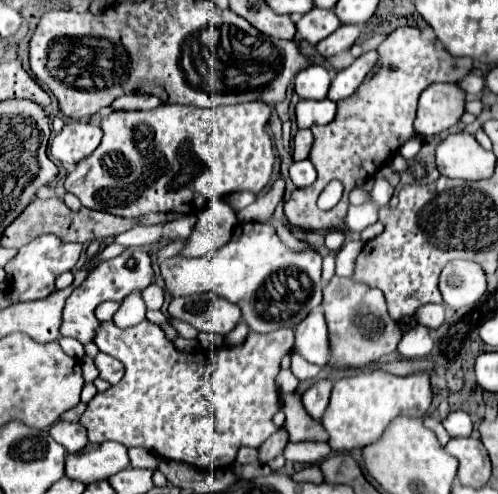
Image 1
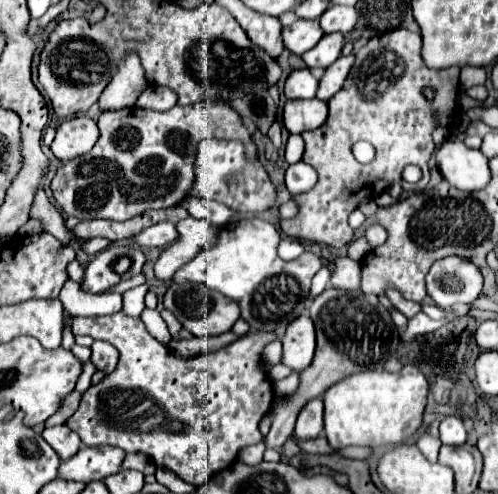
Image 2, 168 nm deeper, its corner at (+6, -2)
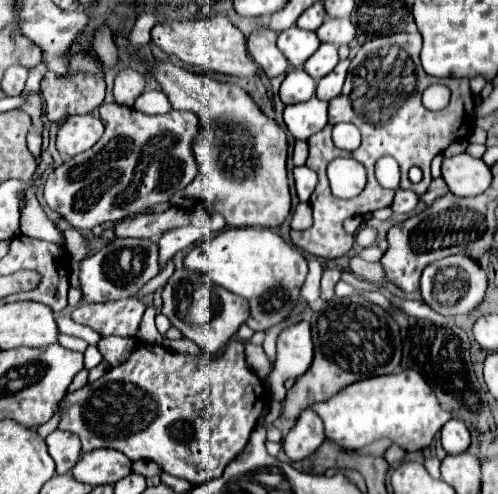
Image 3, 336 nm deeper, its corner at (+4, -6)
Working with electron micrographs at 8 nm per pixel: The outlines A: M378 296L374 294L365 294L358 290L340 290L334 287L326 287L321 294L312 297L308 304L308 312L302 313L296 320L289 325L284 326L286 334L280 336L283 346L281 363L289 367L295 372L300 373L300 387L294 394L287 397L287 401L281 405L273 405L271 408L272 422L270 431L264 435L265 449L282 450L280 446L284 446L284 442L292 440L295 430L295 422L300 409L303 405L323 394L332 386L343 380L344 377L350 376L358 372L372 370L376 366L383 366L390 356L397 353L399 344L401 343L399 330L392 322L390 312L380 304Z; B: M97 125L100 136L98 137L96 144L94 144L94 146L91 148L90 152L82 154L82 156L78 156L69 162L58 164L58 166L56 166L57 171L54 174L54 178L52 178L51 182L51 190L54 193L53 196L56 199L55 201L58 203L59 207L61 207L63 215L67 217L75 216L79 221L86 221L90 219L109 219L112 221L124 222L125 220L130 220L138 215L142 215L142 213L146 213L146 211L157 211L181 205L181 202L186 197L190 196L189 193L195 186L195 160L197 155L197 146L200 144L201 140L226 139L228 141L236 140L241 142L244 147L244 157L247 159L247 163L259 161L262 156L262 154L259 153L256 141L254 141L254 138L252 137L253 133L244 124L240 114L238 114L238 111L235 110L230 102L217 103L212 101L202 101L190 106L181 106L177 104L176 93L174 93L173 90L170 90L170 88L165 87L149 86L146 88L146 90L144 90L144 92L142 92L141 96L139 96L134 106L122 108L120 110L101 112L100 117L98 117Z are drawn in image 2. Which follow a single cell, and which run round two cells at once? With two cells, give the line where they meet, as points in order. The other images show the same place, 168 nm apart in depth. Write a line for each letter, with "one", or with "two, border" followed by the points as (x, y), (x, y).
A: two, border (308, 312), (315, 329), (314, 354), (311, 362), (299, 372)
B: two, border (176, 104), (164, 110), (147, 109), (135, 105)

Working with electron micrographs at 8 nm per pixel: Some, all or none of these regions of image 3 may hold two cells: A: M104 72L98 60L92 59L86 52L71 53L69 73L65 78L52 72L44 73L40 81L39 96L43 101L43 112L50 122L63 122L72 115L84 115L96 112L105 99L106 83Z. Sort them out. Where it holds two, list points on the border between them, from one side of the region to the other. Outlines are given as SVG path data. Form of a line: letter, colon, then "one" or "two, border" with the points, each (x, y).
A: one

